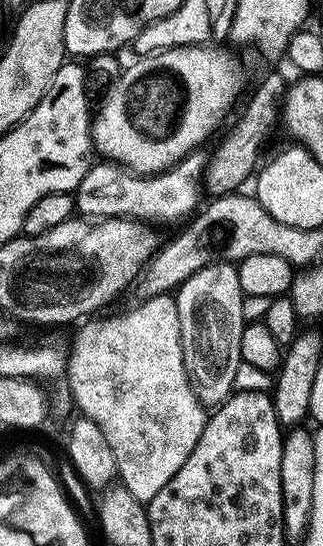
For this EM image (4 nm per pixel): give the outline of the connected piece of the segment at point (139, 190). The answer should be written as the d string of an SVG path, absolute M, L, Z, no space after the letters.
M193 153L176 164L171 171L151 177L135 174L127 167L107 161L97 162L82 181L80 190L75 192L76 210L88 221L127 219L155 225L154 223L176 223L179 219L191 220L202 207L200 195L202 196L202 184L205 182L209 160L207 154Z

